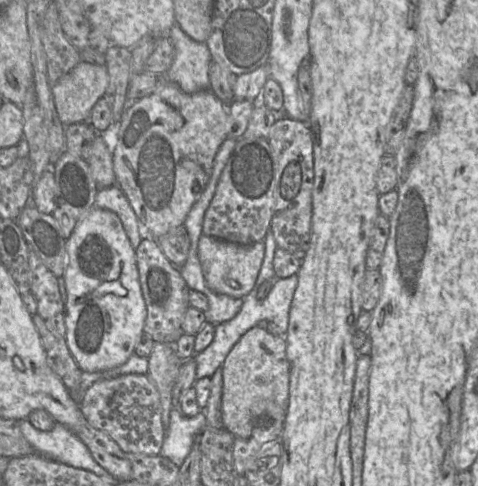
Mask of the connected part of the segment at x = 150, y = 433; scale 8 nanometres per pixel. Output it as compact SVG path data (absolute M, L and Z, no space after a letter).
M126 374L94 382L81 397L80 408L86 420L108 434L125 453L159 455L165 435L160 395L147 374Z

